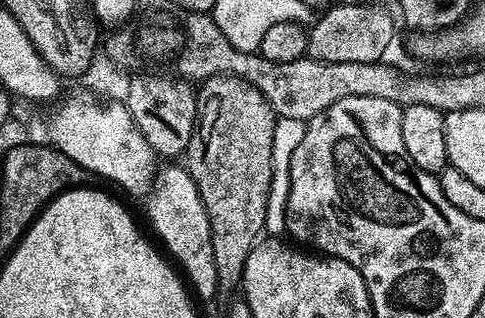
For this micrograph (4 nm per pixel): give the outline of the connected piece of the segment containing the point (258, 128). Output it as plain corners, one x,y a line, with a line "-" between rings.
213,76
200,85
197,126
183,153
183,164
188,168
207,210
211,226
211,250
215,250
217,288
229,288
229,284
240,285
249,252
257,247
265,232
265,203
271,186
271,138
275,138
278,119
263,94
237,76

